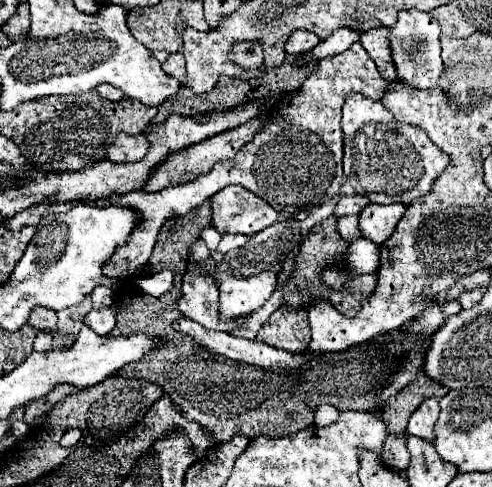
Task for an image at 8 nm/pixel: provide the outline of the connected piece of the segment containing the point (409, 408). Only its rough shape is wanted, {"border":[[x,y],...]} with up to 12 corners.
{"border":[[424,368],[414,382],[388,400],[384,422],[400,434],[412,412],[426,400],[440,400],[446,386],[428,378]]}

